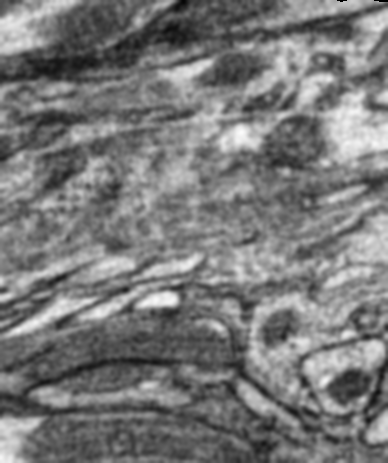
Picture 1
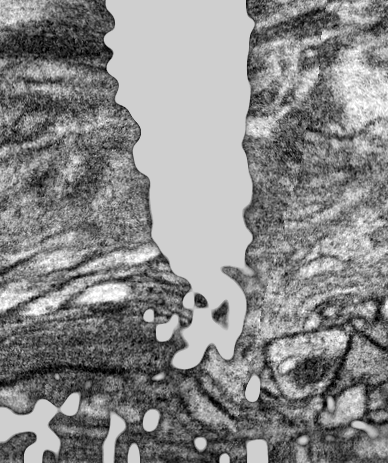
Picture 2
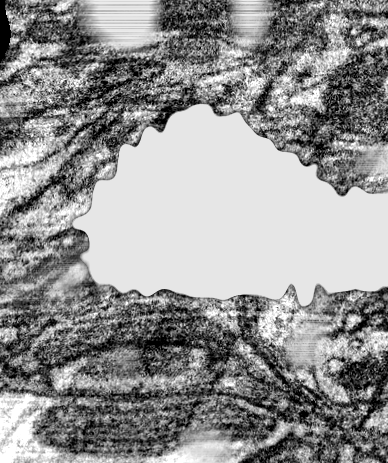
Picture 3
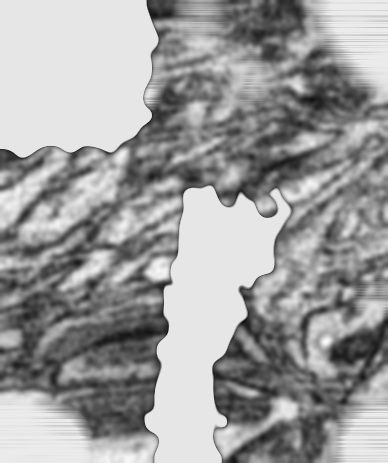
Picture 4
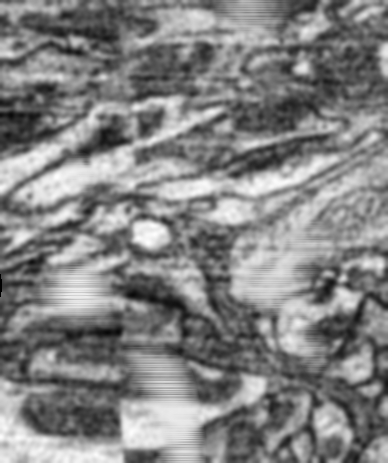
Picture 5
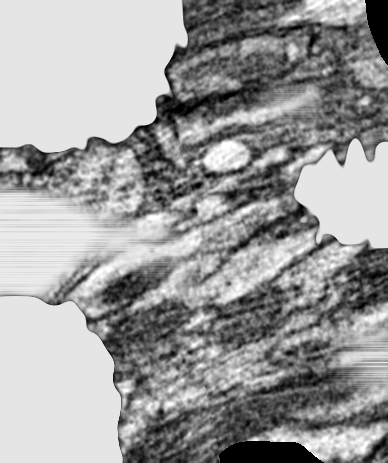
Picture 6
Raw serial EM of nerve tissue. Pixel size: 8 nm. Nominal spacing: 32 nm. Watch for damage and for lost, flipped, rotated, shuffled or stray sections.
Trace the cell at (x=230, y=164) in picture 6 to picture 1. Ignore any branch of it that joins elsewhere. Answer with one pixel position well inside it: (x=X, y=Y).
(x=168, y=300)

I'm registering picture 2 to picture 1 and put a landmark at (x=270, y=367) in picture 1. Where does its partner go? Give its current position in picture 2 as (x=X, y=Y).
(x=227, y=381)

